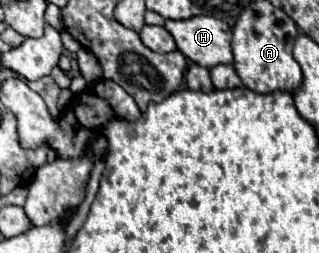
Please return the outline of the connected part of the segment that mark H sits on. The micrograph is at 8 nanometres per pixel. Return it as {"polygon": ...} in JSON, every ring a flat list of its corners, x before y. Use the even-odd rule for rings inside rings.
{"polygon":[[192,16,190,20,166,20,164,26,176,40,178,50,192,60,198,66,204,68,214,68,218,64,232,64,232,48,230,48,230,40,232,40,232,28,228,26,228,22,214,18,214,16]]}

